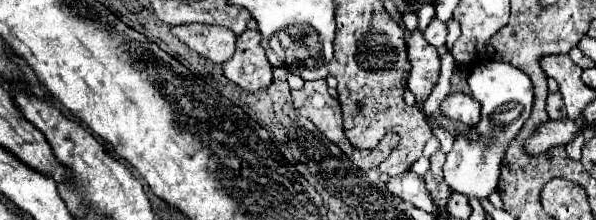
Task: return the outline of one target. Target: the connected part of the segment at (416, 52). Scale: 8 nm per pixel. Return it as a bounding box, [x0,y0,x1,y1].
[407,30,441,104]

